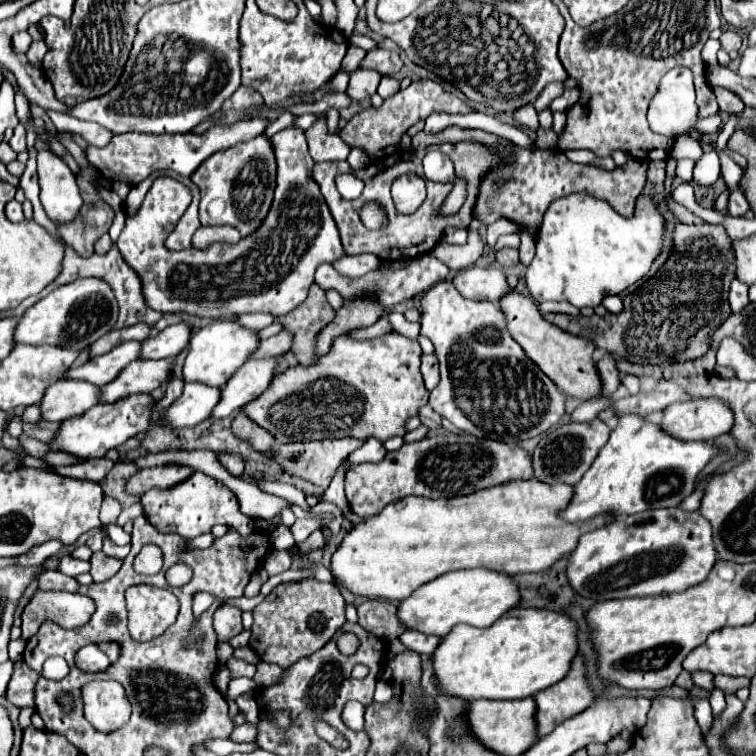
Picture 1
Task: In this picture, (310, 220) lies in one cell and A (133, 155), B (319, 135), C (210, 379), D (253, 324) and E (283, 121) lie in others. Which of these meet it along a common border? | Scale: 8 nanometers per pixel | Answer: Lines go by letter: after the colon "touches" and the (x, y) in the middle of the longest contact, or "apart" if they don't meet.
A: touches (171, 173)
B: touches (308, 147)
C: touches (223, 318)
D: touches (254, 312)
E: touches (280, 130)

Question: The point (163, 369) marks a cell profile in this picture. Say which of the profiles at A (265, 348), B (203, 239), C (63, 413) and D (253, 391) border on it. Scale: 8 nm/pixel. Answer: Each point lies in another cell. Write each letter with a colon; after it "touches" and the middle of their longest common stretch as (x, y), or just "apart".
A: apart
B: apart
C: touches (99, 394)
D: apart

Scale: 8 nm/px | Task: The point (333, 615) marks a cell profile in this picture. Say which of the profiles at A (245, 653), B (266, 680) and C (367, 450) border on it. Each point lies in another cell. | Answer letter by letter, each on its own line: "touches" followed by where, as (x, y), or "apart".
A: touches (255, 652)
B: touches (272, 663)
C: apart

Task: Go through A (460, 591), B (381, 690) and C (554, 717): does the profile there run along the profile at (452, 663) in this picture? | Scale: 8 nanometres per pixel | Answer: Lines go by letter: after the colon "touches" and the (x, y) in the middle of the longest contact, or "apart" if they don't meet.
A: touches (476, 626)
B: apart
C: touches (558, 680)

